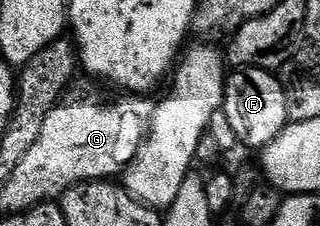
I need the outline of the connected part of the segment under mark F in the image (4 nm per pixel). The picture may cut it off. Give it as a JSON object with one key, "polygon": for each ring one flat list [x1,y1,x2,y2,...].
{"polygon":[[239,68,231,72,226,79,226,100,224,108,232,131,236,131,243,146,251,145,255,151,261,151,271,145,286,130,290,121,288,107,290,98,287,86,277,81,273,72,264,69]]}

